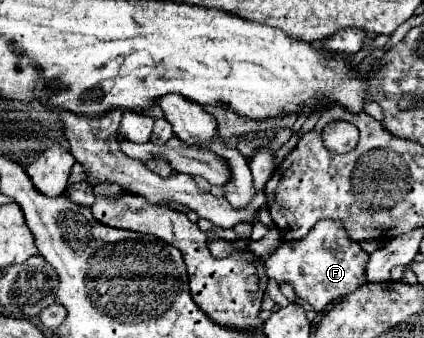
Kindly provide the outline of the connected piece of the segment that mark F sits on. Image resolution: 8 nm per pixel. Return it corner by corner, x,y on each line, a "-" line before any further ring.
320,220
302,240
282,242
282,246
266,260
266,274
278,284
290,284
298,298
306,300
316,312
322,312
330,302
366,284
366,262
368,254
358,242
348,238
340,220

